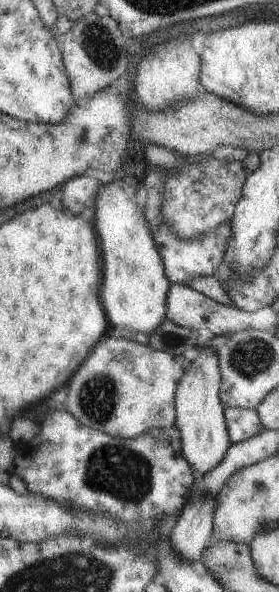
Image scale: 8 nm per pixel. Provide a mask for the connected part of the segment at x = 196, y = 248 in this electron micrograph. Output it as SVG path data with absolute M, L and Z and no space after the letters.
M162 169L150 170L150 172L144 176L143 187L147 197L145 205L143 206L143 213L146 220L148 220L149 231L151 232L154 246L157 248L165 277L170 283L183 284L186 280L192 279L195 276L215 274L217 266L222 260L222 255L225 251L227 242L231 237L231 222L229 220L221 222L213 229L207 230L207 233L202 233L189 241L175 237L169 231L169 226L162 221L163 218L160 214L161 192L164 177L165 174Z

